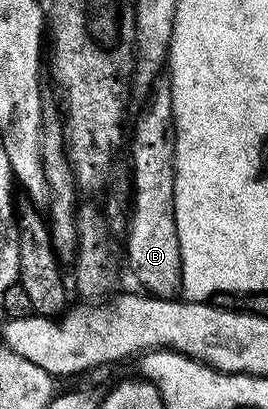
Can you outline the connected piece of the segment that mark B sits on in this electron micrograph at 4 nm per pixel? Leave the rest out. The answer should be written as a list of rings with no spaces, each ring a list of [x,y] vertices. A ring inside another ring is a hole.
[[[169,84],[153,86],[154,94],[146,105],[146,110],[134,125],[134,142],[130,145],[130,169],[134,172],[134,193],[132,189],[132,212],[128,217],[125,234],[124,257],[130,260],[130,269],[147,294],[155,297],[173,298],[182,288],[182,260],[180,259],[180,239],[176,233],[174,218],[174,108]]]

